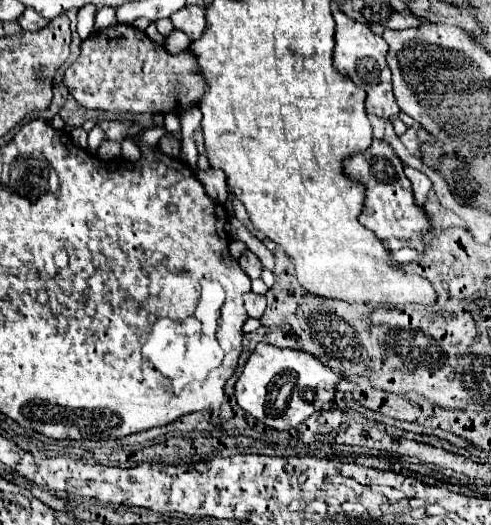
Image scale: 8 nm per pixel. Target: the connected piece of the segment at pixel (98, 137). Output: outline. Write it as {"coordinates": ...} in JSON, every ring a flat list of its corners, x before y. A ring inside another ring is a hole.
{"coordinates":[[95,125,95,127,89,131,89,143,87,143,87,149,89,149,89,151,97,151,99,145,101,145,105,139,107,139,105,131,103,131,99,125]]}

